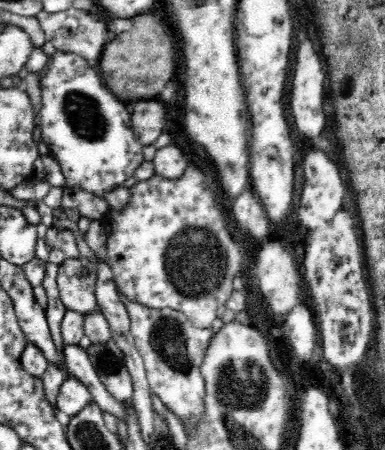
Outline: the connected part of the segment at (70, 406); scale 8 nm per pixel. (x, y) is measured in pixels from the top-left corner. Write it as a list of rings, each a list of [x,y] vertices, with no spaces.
[[[66,377],[56,399],[54,406],[56,411],[62,411],[73,418],[85,407],[95,405],[95,401],[88,388],[75,377]]]

